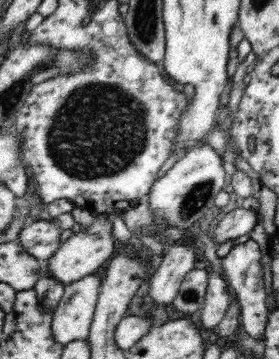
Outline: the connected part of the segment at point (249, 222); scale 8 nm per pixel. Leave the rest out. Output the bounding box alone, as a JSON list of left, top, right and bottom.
[214,207,256,245]

